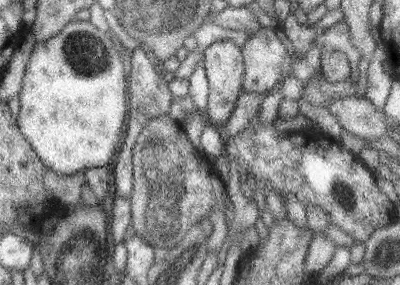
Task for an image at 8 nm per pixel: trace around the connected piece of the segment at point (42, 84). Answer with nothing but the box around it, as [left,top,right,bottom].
[16,19,127,175]

